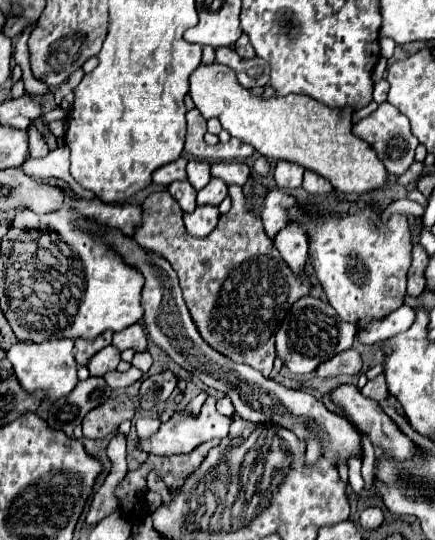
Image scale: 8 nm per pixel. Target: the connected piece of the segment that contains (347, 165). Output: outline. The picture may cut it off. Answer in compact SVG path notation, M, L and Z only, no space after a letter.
M199 65L191 75L189 89L195 107L205 119L217 117L233 137L253 145L261 155L275 161L299 163L331 181L333 191L365 195L387 185L387 169L365 141L351 133L351 109L331 109L307 95L261 99L237 83L235 71L225 65Z

